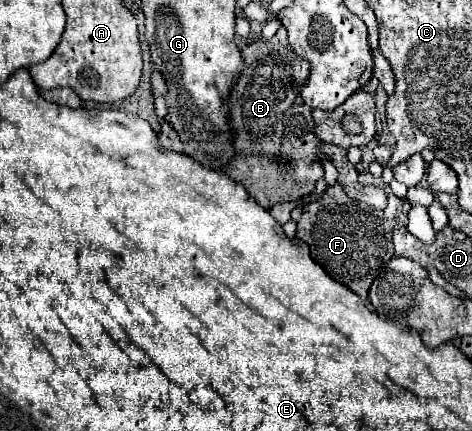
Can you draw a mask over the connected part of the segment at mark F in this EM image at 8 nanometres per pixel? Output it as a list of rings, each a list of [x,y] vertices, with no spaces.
[[[336,182],[328,186],[322,196],[302,210],[302,220],[296,228],[296,238],[304,240],[310,246],[312,258],[340,284],[348,286],[362,300],[368,298],[368,290],[378,276],[378,272],[392,260],[390,236],[394,226],[408,224],[410,202],[406,198],[398,198],[392,194],[389,184],[379,186],[388,196],[388,206],[384,210],[370,208],[368,204],[356,202],[346,196],[344,188]]]

